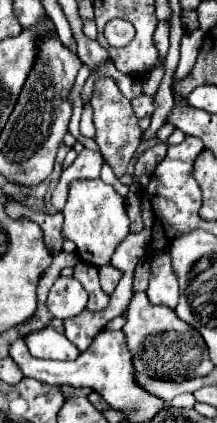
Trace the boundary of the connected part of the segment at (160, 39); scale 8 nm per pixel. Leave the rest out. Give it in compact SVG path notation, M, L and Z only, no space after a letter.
M160 21L160 23L158 23L158 29L156 29L156 33L154 33L154 45L156 45L156 49L160 51L160 59L162 59L162 63L164 63L166 51L168 51L168 47L170 47L170 43L168 43L168 23L166 23L166 21Z

